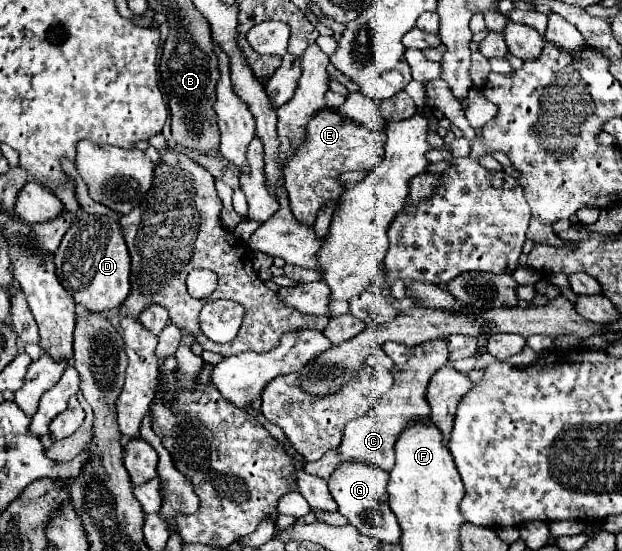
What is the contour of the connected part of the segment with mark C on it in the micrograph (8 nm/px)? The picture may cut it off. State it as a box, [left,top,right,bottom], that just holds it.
[338,340,448,472]

